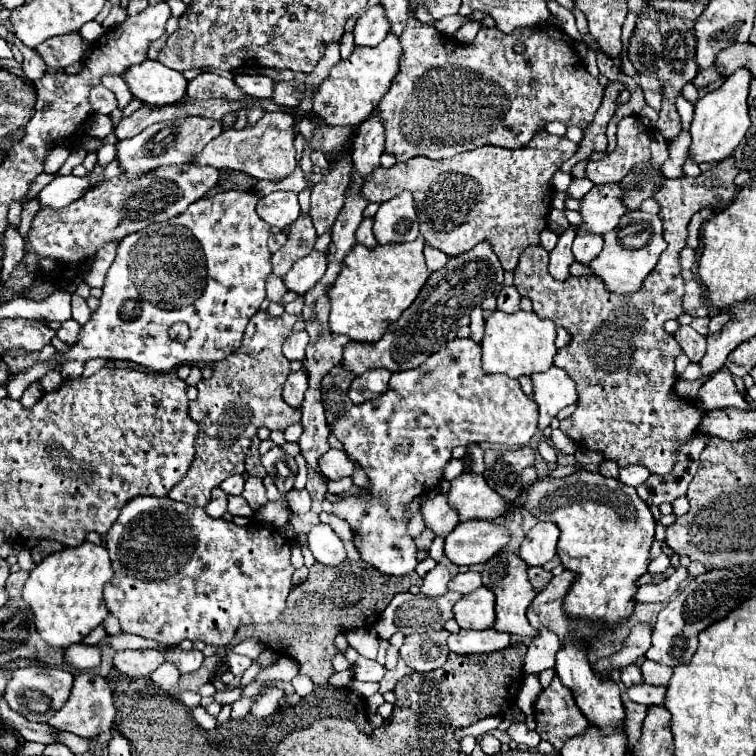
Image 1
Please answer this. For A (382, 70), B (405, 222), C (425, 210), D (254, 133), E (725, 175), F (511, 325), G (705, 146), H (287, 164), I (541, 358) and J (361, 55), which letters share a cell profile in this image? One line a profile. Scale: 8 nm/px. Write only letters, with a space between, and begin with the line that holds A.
A J
B
C
D H
E
F I
G

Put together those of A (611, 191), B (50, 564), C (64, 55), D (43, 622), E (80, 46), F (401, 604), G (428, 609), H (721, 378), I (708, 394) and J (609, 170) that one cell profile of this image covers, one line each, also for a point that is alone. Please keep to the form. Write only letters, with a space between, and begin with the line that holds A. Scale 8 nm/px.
A
B D
C E
F G
H I
J

